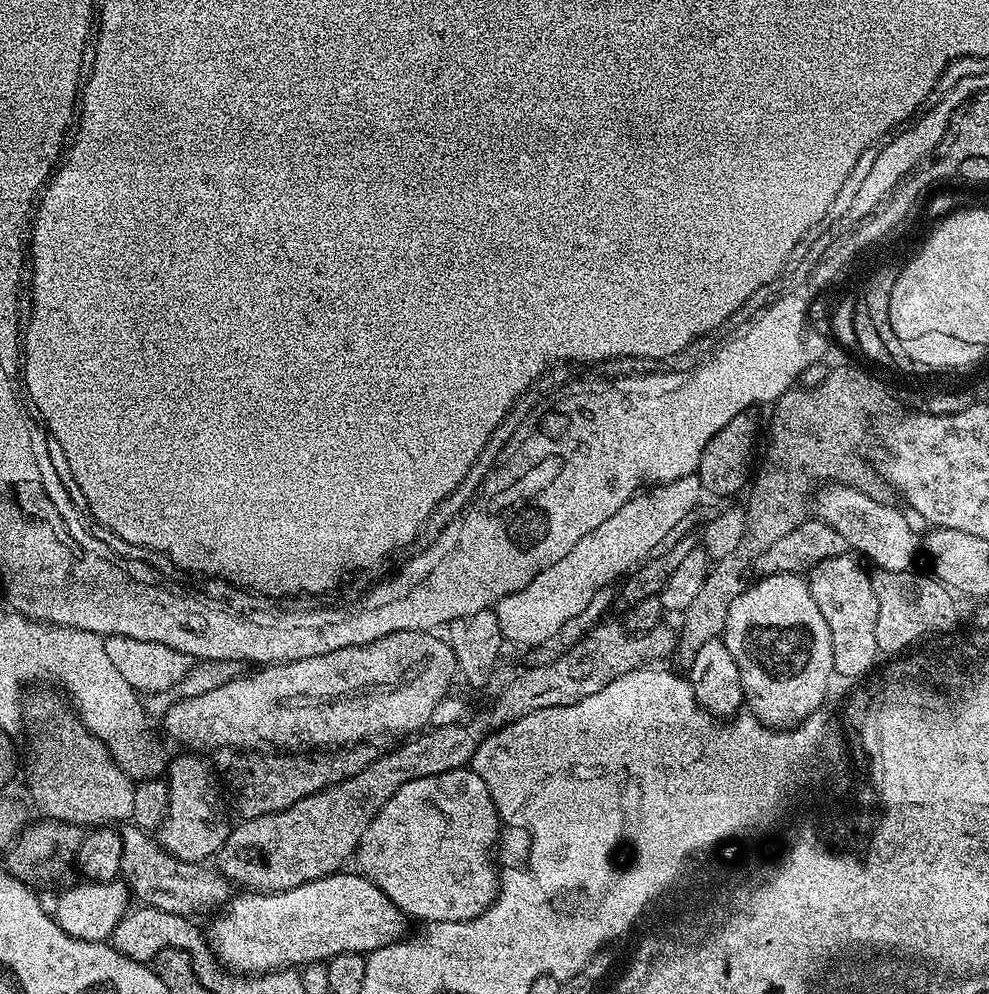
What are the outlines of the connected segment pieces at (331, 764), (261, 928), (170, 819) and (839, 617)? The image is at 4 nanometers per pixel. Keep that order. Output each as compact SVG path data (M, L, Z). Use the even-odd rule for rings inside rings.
M356 742L351 746L346 746L342 752L334 750L326 762L296 762L292 766L292 760L288 756L252 756L256 754L248 754L244 761L240 764L240 773L236 776L236 808L241 813L241 817L261 816L262 814L270 814L278 810L286 810L290 806L294 806L294 802L298 802L302 798L306 798L310 794L320 792L324 788L329 788L332 784L339 784L341 780L350 778L354 774L358 774L363 770L371 760L375 760L378 755L378 749L372 742Z
M341 870L331 876L294 886L285 892L257 892L244 890L233 895L223 909L215 913L212 925L206 928L209 945L216 953L216 959L225 968L236 974L263 974L283 970L289 966L319 964L333 960L338 954L358 952L367 954L387 944L405 939L404 911L372 880L366 879L359 871Z
M182 752L168 766L168 808L156 830L156 840L174 857L201 863L217 854L229 836L232 824L222 811L220 786L215 770L203 755Z
M852 554L826 558L826 562L818 562L818 566L814 566L806 576L810 594L818 610L822 610L826 626L830 626L832 671L837 677L867 677L877 667L876 656L880 652L876 637L878 598L874 594L869 569L864 569L855 559L860 561Z

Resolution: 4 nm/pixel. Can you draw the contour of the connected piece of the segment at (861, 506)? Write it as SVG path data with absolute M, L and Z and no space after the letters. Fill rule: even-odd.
M831 483L821 487L819 492L814 498L815 515L819 519L826 521L834 530L837 530L838 534L841 534L843 540L848 544L849 549L856 551L859 555L864 554L870 558L874 561L873 565L876 568L906 572L913 567L914 534L907 518L898 509L888 506L888 503L881 500L872 499L864 491L860 491L848 484Z

